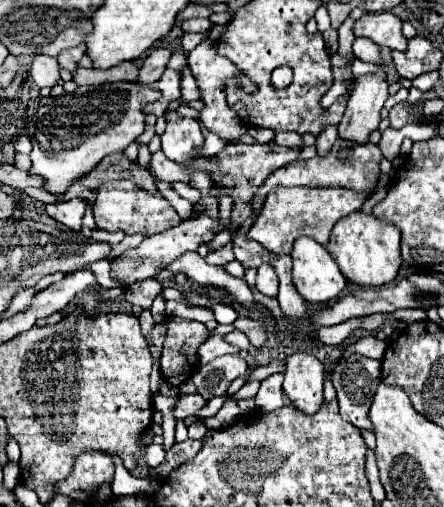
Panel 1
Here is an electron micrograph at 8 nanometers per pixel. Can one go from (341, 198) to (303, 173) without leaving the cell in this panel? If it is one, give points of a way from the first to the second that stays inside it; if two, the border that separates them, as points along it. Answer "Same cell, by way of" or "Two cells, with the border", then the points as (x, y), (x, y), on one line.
Two cells, with the border (259, 214), (267, 195), (278, 188), (341, 186), (370, 193)

